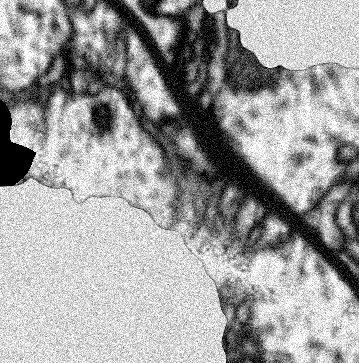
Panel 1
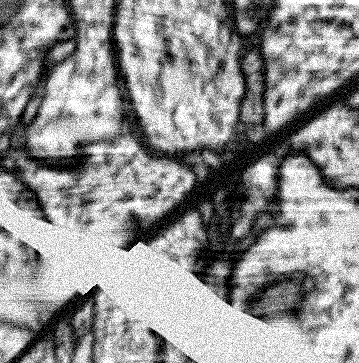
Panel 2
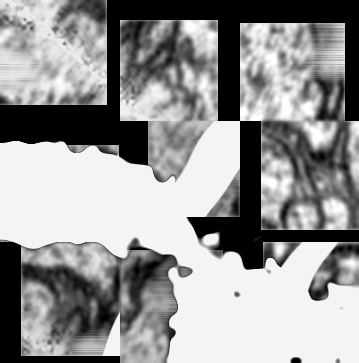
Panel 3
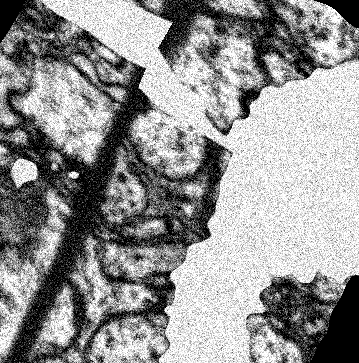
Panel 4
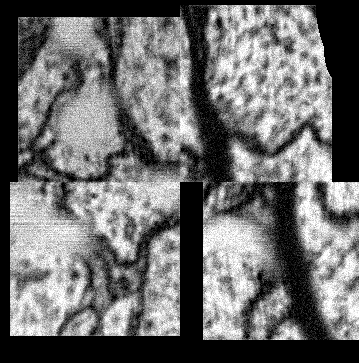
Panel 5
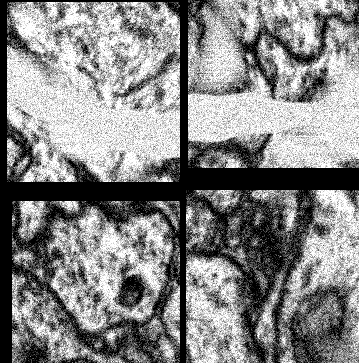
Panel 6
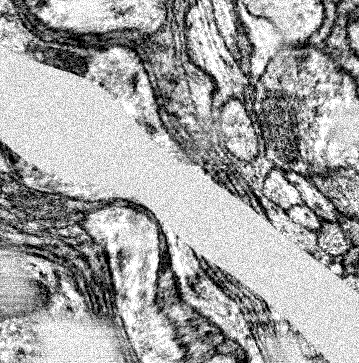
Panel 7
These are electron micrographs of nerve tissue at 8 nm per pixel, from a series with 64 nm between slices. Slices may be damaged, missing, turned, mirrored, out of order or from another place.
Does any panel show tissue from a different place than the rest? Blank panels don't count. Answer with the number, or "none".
7

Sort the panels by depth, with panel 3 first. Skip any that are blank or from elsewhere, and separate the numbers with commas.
3, 5, 2, 6, 4, 1

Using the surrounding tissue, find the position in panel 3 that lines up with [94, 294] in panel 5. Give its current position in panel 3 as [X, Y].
[302, 180]

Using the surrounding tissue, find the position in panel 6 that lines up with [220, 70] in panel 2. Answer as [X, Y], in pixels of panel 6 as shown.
[174, 50]

